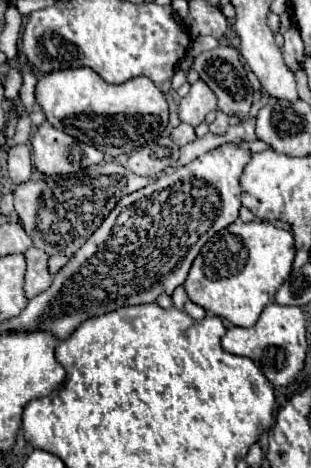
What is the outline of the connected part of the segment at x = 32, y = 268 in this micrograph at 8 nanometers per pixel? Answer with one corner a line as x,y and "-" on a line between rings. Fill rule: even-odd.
30,248
26,254
26,280
24,280
24,294
26,298
34,298
36,294
44,292
52,284
52,274
48,272
48,256
38,250

